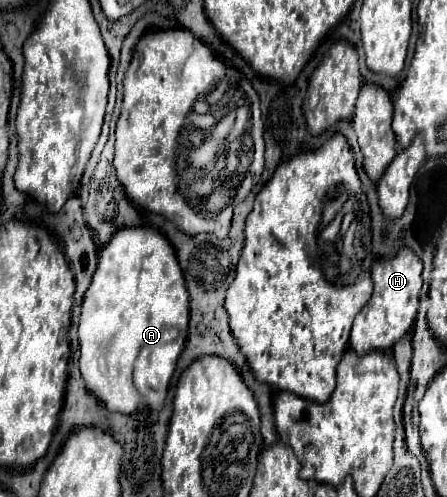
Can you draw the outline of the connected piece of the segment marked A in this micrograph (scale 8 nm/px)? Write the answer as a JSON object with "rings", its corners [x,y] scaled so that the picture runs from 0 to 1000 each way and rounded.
{"rings":[[[277,457],[228,497],[219,537],[183,606],[174,686],[179,746],[210,799],[233,807],[246,827],[295,831],[313,811],[358,823],[394,726],[407,710],[421,666],[421,586],[398,517],[380,485],[340,457]]]}

